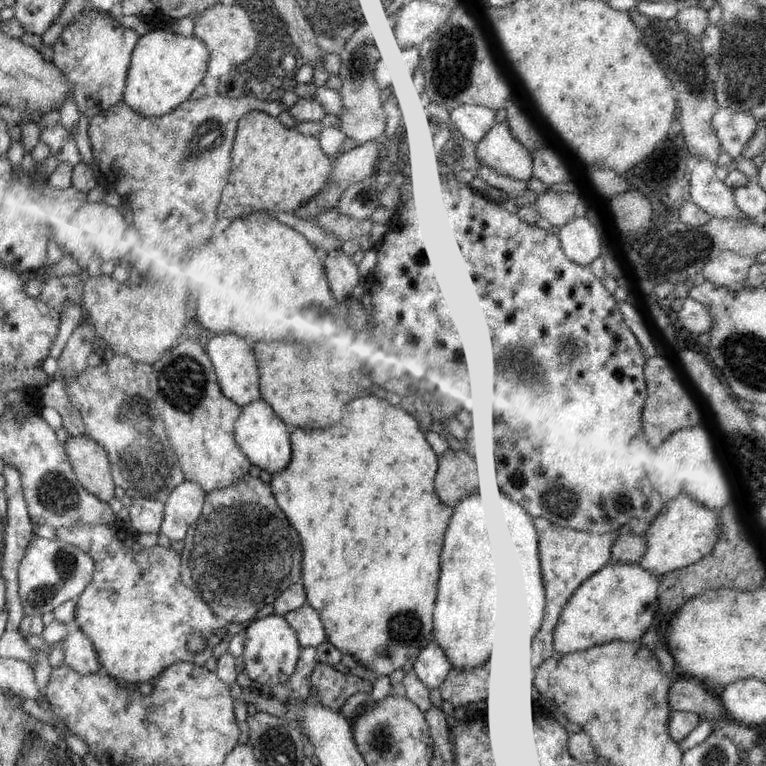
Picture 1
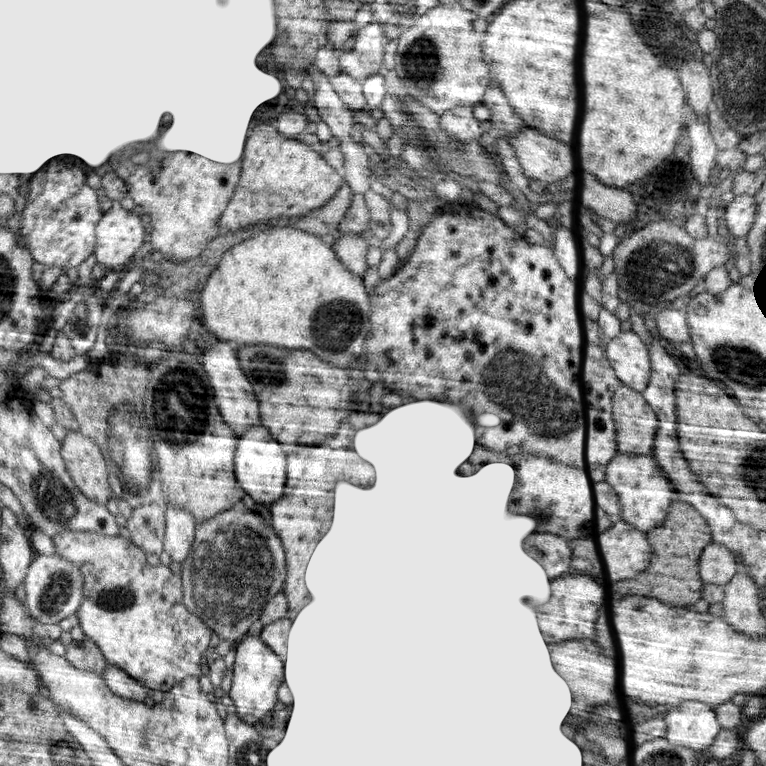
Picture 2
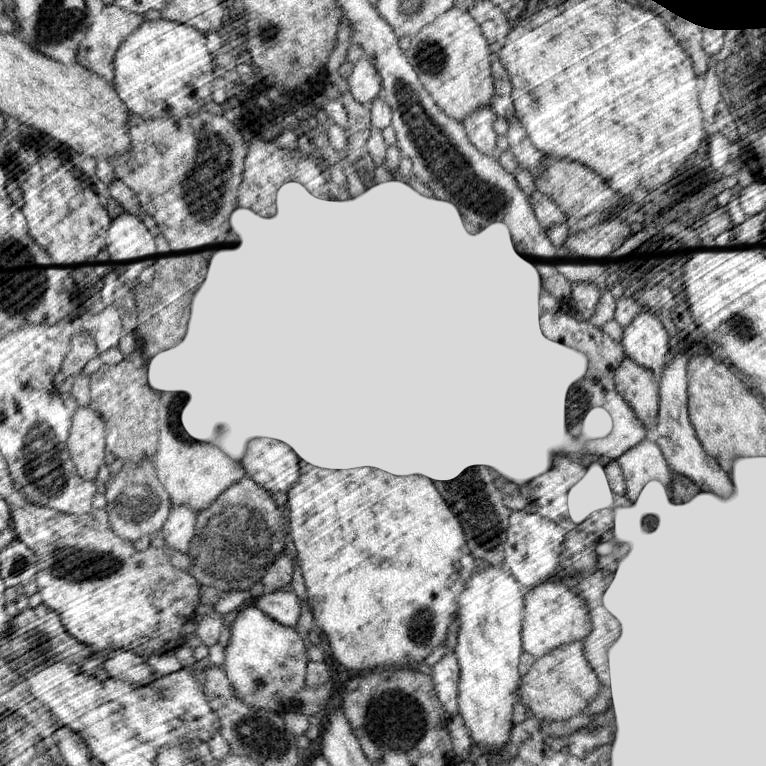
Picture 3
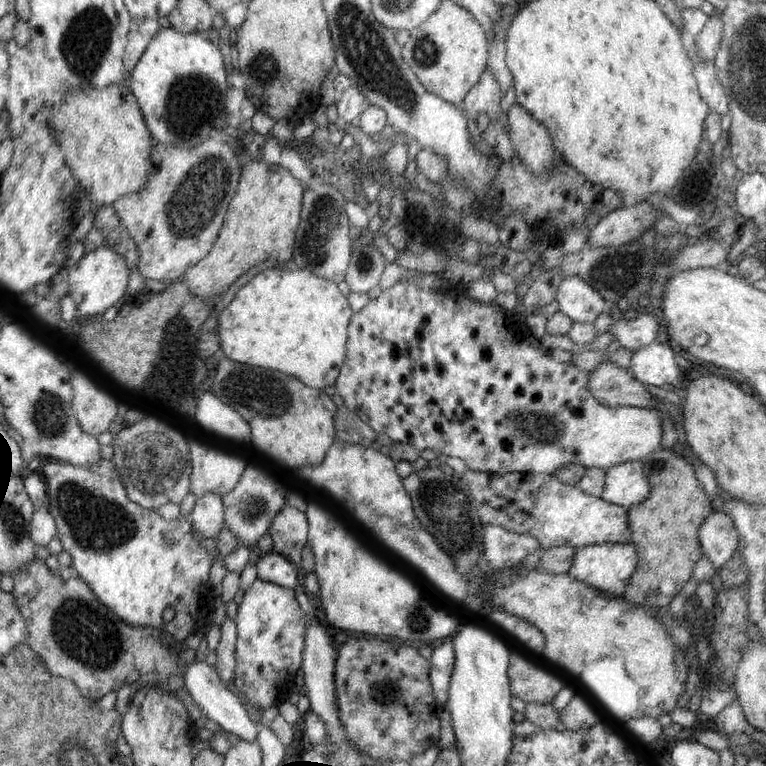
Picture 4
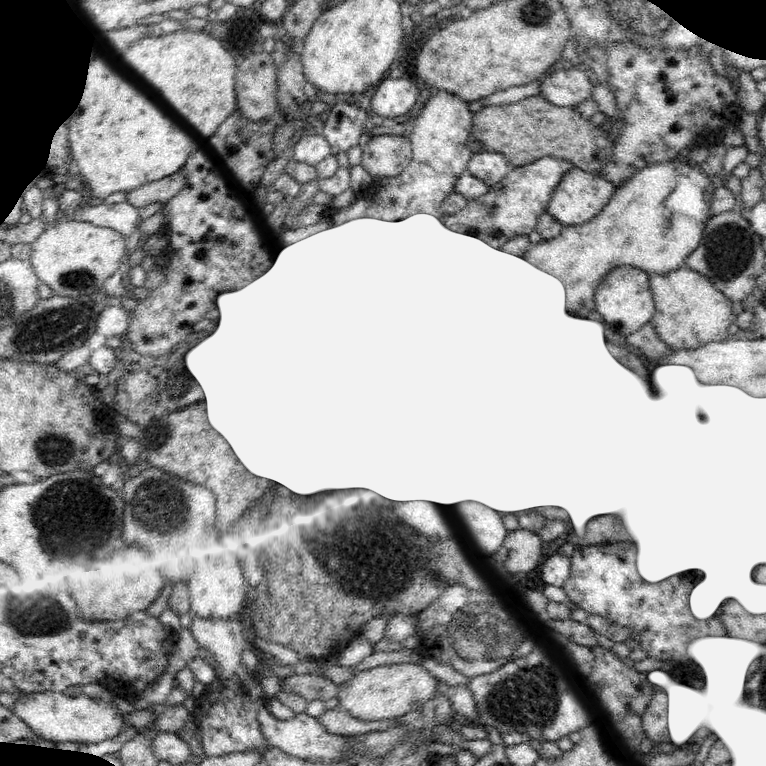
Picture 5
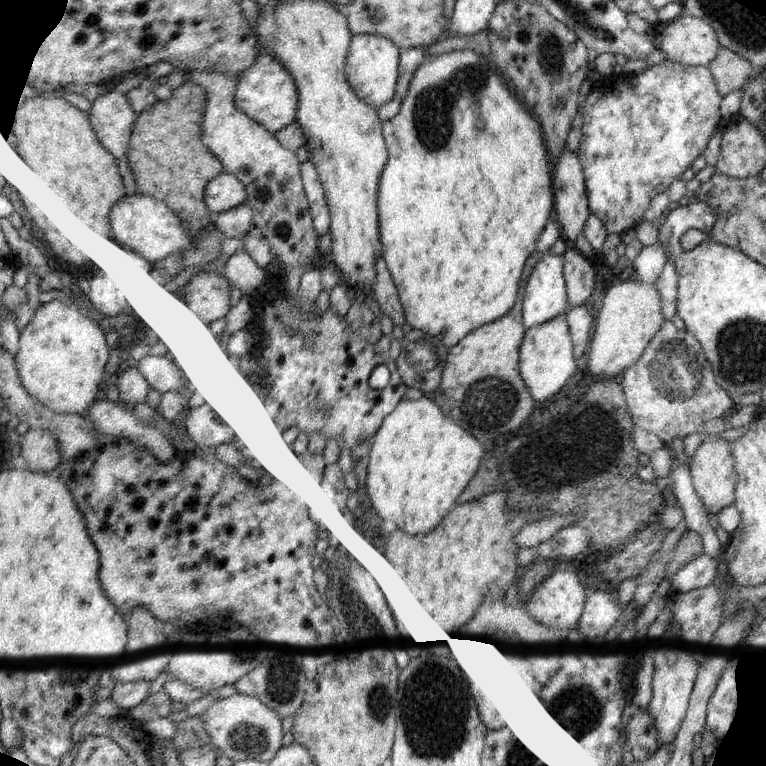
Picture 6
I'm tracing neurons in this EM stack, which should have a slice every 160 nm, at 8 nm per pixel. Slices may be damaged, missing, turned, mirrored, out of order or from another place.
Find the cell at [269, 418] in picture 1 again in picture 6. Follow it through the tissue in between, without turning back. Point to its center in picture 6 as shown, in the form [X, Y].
[543, 296]

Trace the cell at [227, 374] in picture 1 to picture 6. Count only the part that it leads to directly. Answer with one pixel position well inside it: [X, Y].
[546, 365]

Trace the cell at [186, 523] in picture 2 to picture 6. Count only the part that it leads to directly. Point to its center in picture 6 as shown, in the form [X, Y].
[648, 264]

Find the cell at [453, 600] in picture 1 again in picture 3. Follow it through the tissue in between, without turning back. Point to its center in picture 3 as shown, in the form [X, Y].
[490, 611]

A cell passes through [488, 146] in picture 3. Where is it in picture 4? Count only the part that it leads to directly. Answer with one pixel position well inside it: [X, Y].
[486, 95]

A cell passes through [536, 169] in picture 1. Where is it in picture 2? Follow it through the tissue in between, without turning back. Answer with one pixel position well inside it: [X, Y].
[544, 160]

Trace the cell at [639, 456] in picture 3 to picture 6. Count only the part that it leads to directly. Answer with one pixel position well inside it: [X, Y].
[223, 192]

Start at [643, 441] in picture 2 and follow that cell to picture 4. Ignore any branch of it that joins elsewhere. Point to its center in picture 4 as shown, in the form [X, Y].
[613, 386]

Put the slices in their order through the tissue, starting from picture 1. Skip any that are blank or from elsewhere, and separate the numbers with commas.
1, 2, 3, 4, 5, 6

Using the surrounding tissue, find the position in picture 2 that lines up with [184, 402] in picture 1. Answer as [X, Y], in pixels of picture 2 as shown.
[178, 408]

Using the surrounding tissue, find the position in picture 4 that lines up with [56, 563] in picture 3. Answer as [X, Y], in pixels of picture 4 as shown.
[90, 538]

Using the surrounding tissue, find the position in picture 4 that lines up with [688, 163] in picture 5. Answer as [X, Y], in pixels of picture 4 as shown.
[653, 673]

